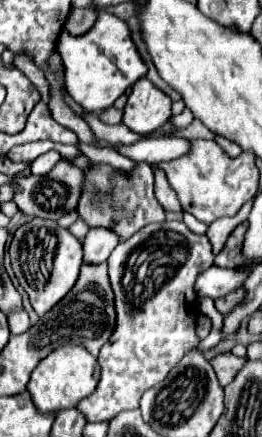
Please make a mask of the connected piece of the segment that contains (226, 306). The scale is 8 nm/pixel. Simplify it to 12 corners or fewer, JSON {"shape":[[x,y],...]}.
{"shape":[[237,288],[225,298],[215,300],[223,316],[233,312],[245,298],[245,288]]}

